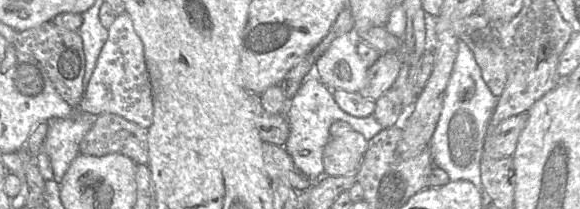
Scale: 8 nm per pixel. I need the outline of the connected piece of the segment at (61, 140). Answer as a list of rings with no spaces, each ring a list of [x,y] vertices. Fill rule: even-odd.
[[[78,110],[68,118],[48,120],[49,126],[42,143],[44,152],[51,163],[53,180],[60,184],[70,163],[80,154],[79,144],[97,116]]]

